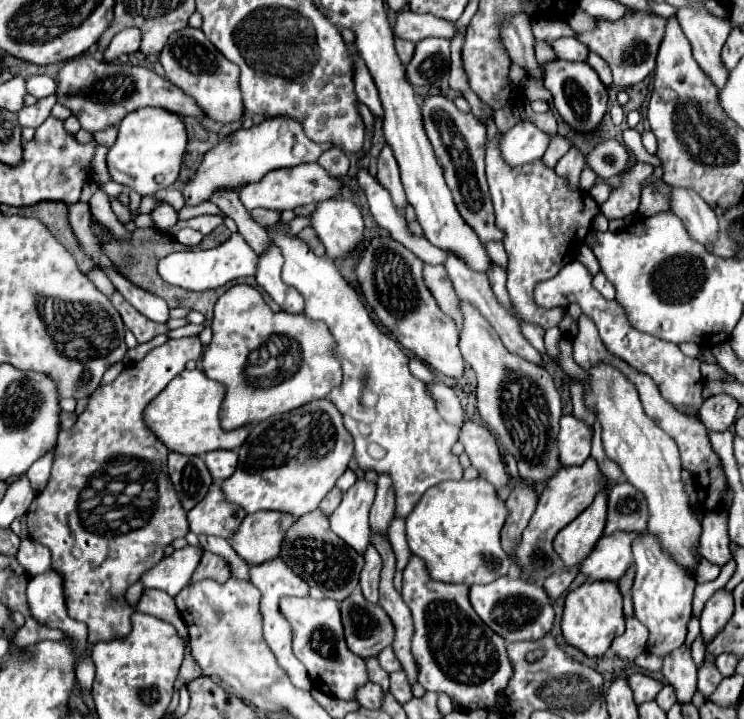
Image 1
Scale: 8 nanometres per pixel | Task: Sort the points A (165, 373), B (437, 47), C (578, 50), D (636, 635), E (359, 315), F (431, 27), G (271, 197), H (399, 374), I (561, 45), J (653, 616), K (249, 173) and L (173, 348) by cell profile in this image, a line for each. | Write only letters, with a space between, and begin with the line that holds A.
A L
B
C I
D
E H
F
G
J
K

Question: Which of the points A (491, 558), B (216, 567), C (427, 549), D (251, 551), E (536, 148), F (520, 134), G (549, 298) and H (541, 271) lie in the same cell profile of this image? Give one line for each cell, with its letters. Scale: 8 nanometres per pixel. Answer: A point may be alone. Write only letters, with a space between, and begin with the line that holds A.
A C
B
D
E F
G
H

